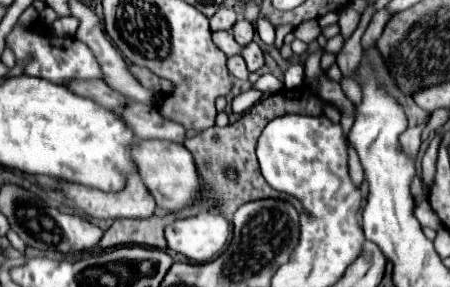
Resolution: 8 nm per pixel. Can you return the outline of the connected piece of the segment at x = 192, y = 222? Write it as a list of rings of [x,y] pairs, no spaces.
[[[200,212],[166,226],[164,238],[170,250],[186,256],[188,260],[210,262],[226,250],[230,222],[220,214]]]

